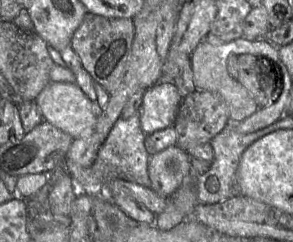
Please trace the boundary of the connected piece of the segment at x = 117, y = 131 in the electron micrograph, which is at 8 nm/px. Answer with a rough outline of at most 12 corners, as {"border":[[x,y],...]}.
{"border":[[139,110],[113,125],[96,160],[65,158],[80,190],[118,178],[151,188]]}

